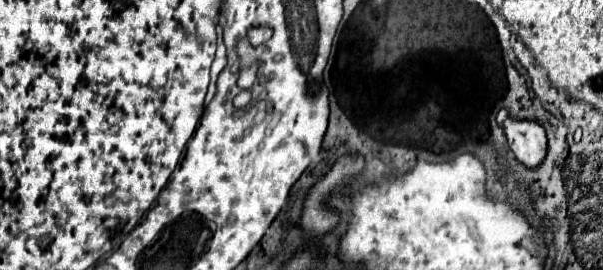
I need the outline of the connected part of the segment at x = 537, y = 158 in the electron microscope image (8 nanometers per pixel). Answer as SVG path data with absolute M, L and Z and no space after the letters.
M505 110L499 112L499 124L505 128L509 150L515 154L515 158L529 170L539 168L547 156L547 138L543 126L529 120L509 118Z

